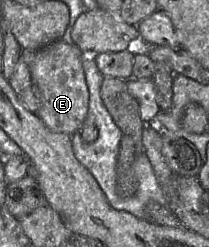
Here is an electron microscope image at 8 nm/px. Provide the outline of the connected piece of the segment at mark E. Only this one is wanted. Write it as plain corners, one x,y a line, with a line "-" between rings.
56,40
32,52
29,67
32,84
41,94
41,105
35,113
50,130
73,135
80,132
88,113
89,92
82,66
83,52
73,43

